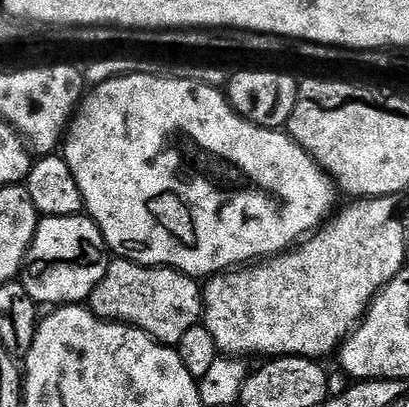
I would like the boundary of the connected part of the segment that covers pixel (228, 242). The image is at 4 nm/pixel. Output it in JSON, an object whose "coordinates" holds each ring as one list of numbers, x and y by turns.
{"coordinates":[[129,73,95,84,83,96,69,122,62,140,62,154,70,165,70,173,74,173,74,181,78,181,87,214,104,234,104,241,113,256,140,263,143,267,171,267,173,271,182,271,193,277,219,275,229,269,287,252,309,233,315,232,333,214,332,202,336,199,332,192,333,180,294,142,291,135,280,129,259,127,239,115,220,87,212,87,209,83,195,79,167,79,162,73]]}

